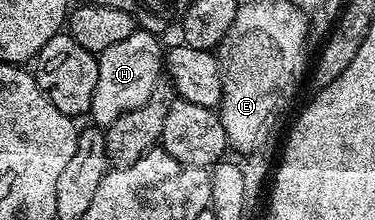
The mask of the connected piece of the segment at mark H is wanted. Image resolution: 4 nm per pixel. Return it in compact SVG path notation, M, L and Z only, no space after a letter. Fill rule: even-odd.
M134 30L123 42L115 42L115 46L107 46L107 50L99 53L95 92L88 110L94 125L107 126L151 98L159 84L157 75L160 77L163 72L163 48L157 45L157 40L152 32Z

